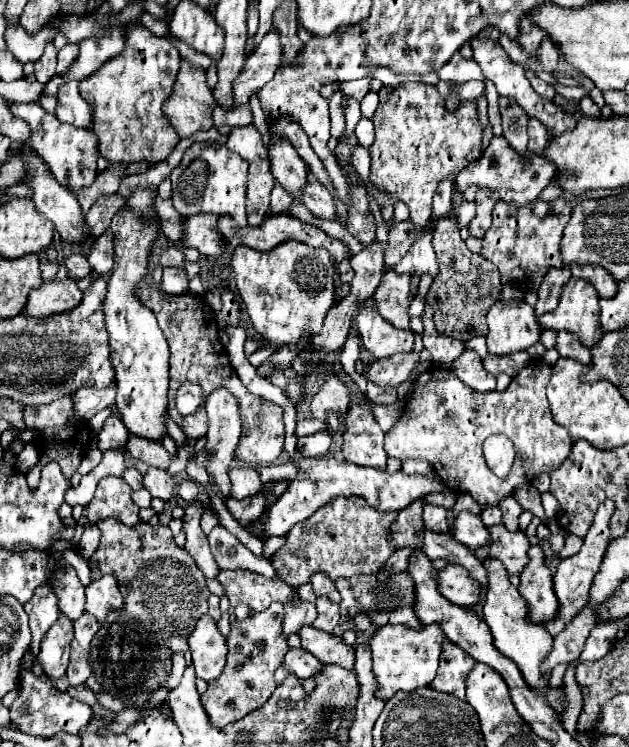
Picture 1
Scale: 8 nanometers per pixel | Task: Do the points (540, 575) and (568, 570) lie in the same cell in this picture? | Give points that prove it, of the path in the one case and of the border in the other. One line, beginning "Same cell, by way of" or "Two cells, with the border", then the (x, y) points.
Two cells, with the border (545, 627), (547, 624), (554, 622), (557, 619), (557, 616), (559, 615), (560, 604), (559, 599), (555, 594), (553, 584), (554, 575)

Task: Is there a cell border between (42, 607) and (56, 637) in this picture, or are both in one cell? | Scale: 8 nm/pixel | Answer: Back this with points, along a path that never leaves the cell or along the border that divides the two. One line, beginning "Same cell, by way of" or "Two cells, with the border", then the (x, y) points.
Two cells, with the border (36, 658), (41, 649), (41, 642), (45, 634), (58, 620), (60, 612)

